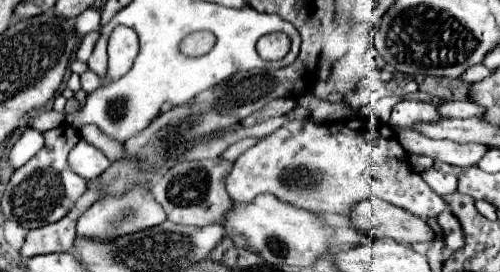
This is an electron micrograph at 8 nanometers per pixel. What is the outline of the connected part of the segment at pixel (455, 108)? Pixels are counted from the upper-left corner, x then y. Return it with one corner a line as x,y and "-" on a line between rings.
443,101
435,109
441,117
475,117
481,113
481,109
471,101

